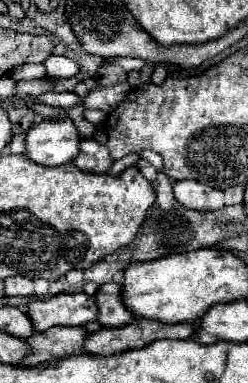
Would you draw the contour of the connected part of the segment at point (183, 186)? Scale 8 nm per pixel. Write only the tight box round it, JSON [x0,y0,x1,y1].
[173,181,223,211]

